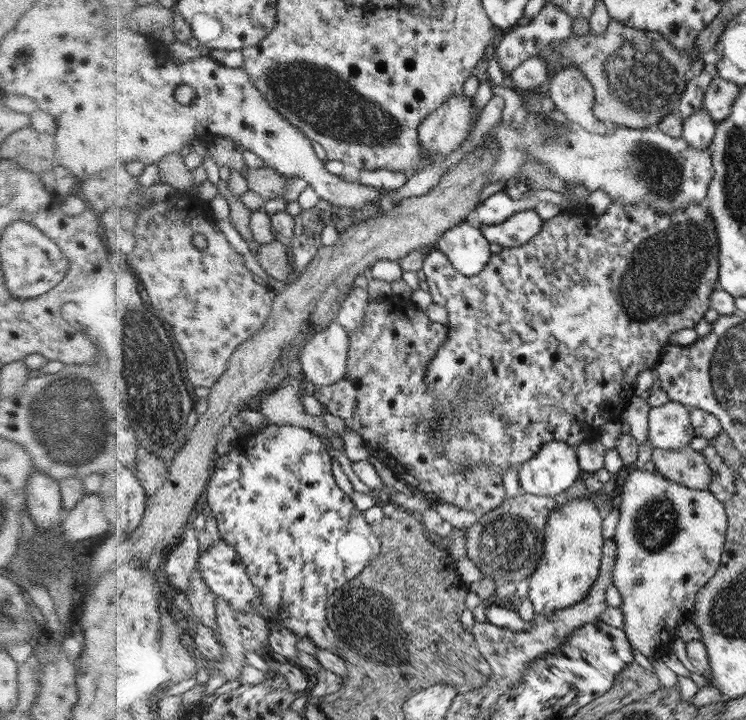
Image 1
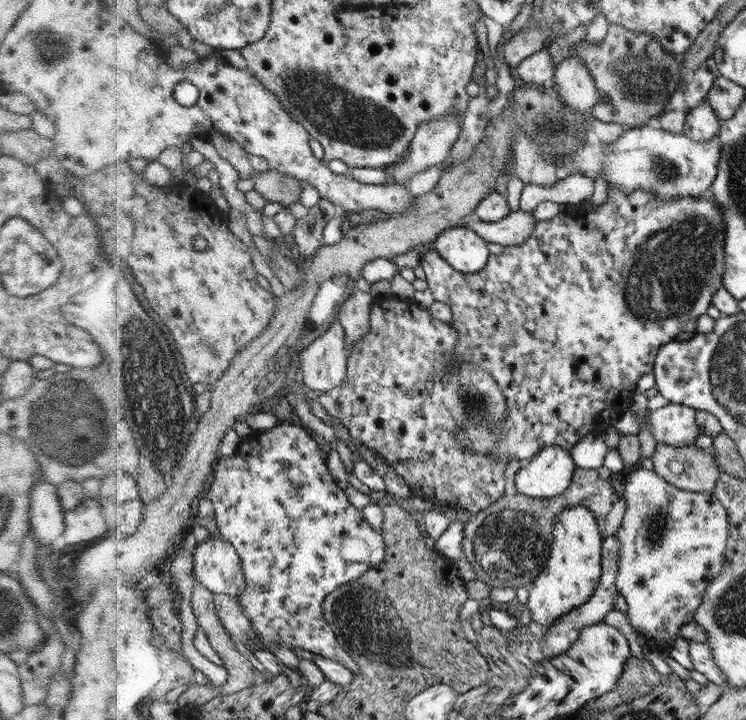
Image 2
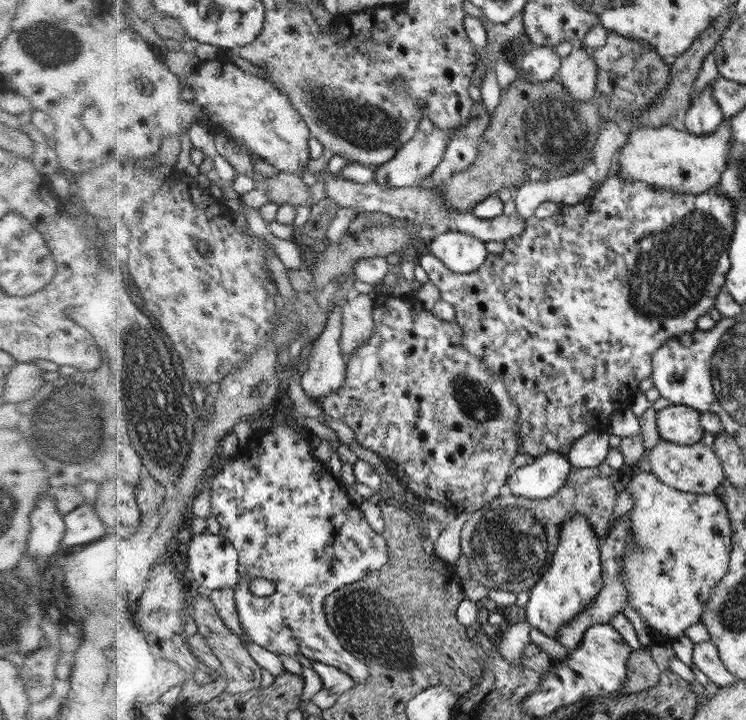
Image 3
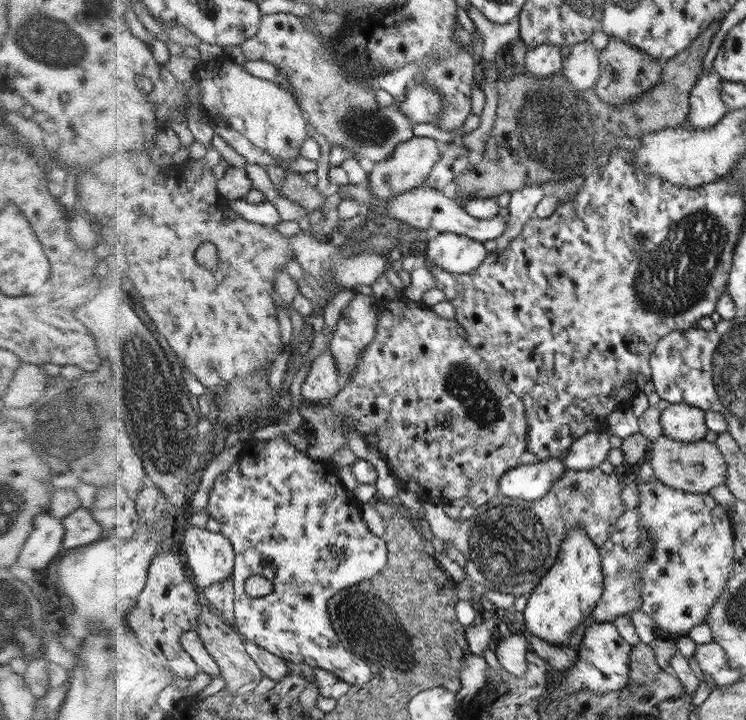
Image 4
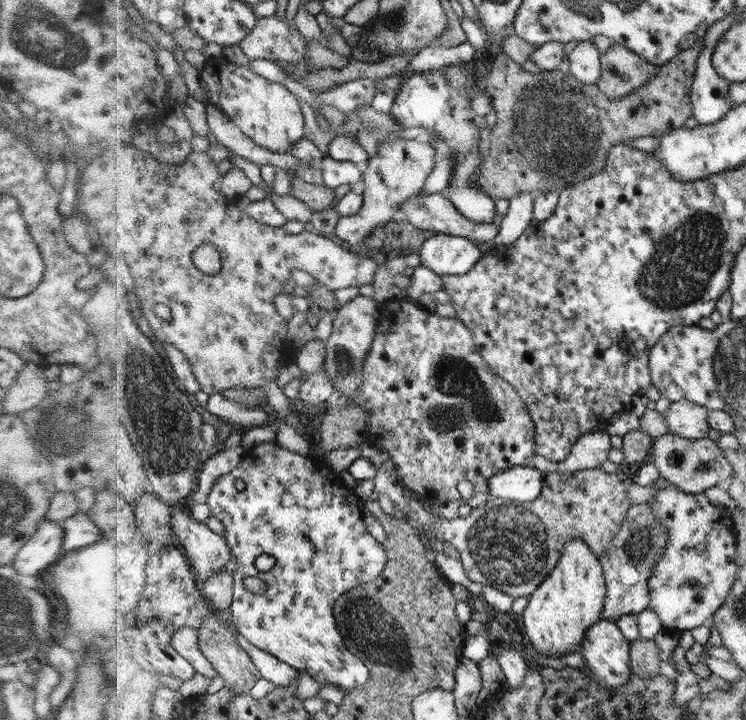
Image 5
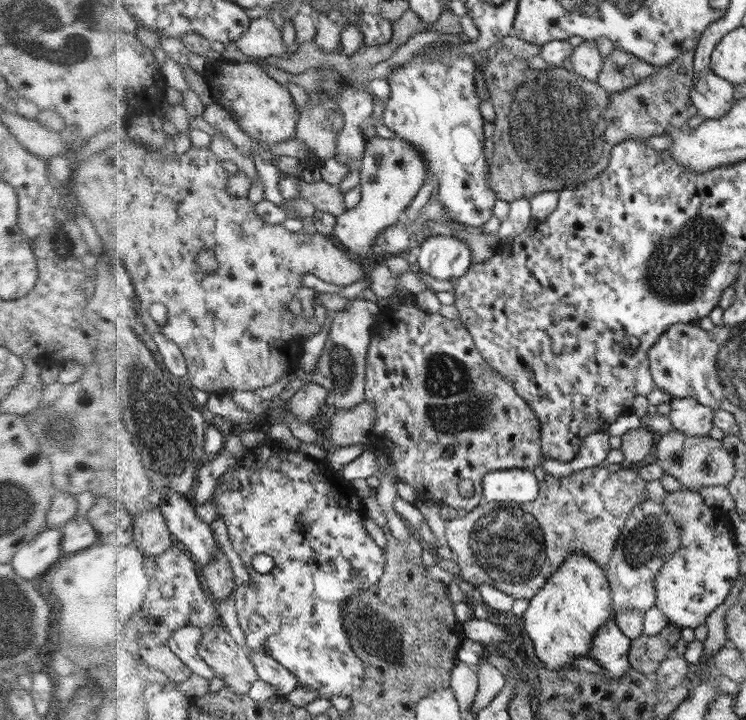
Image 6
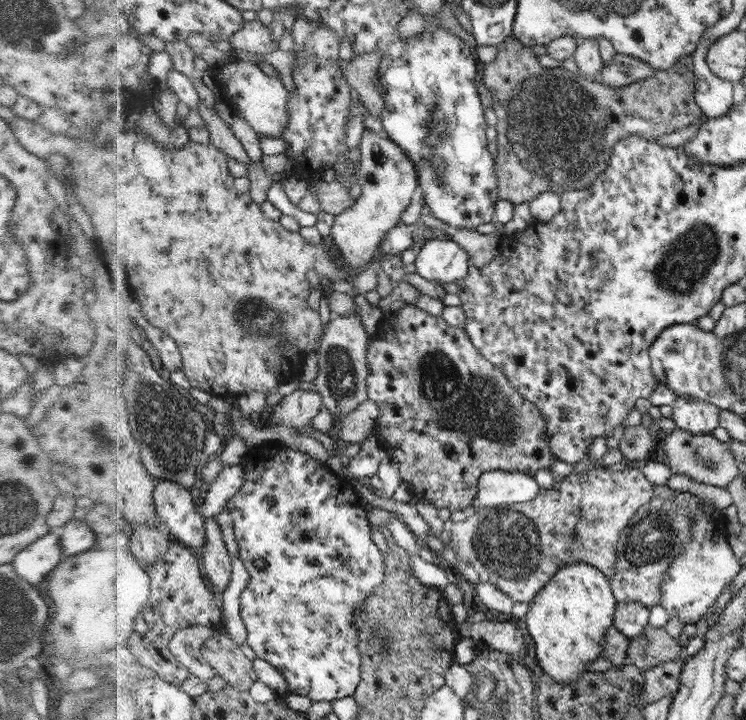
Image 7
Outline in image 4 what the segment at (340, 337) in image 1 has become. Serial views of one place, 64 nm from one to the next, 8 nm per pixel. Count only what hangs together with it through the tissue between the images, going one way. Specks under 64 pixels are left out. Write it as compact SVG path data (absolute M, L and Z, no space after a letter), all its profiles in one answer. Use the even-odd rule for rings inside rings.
M344 289L334 295L334 299L326 307L322 322L331 331L328 349L318 356L310 373L303 373L303 396L309 402L321 400L334 400L343 390L344 383L339 373L339 366L335 359L335 351L332 350L331 342L335 338L335 332L339 330L339 320L344 316L345 310L351 305L358 291Z

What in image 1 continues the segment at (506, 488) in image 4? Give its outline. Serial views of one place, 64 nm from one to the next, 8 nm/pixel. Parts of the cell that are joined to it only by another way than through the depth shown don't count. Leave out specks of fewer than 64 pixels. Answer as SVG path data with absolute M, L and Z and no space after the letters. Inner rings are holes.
M558 440L544 445L517 471L523 492L551 497L566 492L582 474L575 448Z

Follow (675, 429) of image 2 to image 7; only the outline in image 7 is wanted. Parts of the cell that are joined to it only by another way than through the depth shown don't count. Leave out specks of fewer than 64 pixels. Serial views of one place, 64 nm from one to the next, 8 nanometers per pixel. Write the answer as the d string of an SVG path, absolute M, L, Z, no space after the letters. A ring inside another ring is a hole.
M677 396L672 407L672 420L677 429L696 436L708 435L719 426L720 412L714 404L688 396Z

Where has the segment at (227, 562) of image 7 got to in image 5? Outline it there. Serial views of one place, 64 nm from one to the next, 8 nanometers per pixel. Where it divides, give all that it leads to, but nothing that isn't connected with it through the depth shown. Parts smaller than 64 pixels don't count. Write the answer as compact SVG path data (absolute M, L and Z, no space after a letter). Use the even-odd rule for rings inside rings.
M232 565L216 573L210 581L206 581L203 592L218 613L227 614L228 608L232 609L235 601L235 586L235 567Z

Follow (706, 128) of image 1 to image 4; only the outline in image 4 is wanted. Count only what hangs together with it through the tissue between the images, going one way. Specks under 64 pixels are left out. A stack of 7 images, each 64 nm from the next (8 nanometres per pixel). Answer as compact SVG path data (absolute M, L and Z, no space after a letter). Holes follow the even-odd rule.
M714 70L701 71L689 96L688 128L705 129L716 126L727 113L721 90L725 80Z

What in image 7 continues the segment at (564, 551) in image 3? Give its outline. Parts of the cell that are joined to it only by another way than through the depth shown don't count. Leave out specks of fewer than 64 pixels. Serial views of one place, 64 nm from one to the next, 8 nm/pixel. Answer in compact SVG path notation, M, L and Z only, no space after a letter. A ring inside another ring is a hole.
M573 562L560 569L529 603L526 630L532 640L540 668L556 682L579 681L586 667L604 652L608 626L615 618L614 596L604 573L591 563Z

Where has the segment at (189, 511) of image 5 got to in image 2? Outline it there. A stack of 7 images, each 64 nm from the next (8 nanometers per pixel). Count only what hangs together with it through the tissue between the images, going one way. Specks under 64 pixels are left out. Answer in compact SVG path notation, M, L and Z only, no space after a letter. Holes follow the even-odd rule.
M219 534L198 543L195 550L195 574L212 592L231 594L238 597L240 602L243 594L247 592L248 581L243 558L239 550Z

